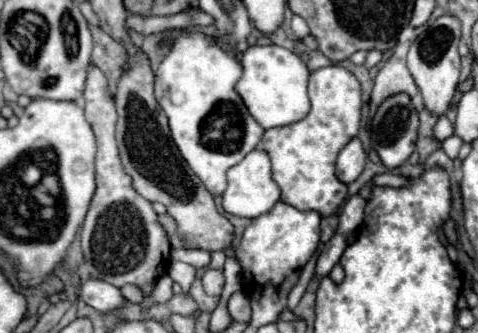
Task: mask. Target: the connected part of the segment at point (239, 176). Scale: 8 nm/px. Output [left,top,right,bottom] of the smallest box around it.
[222,150,280,218]

